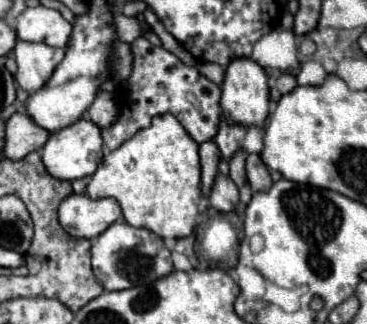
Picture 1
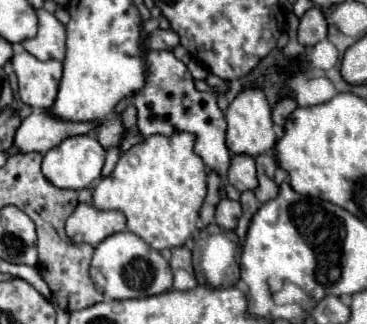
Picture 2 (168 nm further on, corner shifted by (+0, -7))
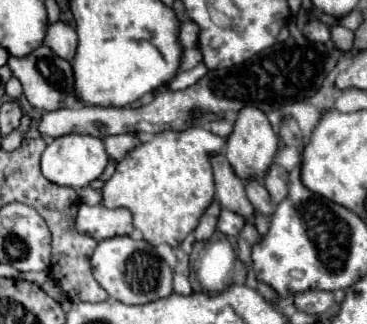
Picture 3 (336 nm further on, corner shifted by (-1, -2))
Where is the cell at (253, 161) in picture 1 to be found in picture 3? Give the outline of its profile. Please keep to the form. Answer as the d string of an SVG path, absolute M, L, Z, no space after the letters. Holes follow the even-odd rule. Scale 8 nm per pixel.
M271 165L269 173L267 173L265 179L263 179L263 185L267 187L267 191L269 191L269 195L271 195L271 201L273 201L275 205L281 203L281 201L287 197L287 177L289 177L289 173L287 173L283 167Z

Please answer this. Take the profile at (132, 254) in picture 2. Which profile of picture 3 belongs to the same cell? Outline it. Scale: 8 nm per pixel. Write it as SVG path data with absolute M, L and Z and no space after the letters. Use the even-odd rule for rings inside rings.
M111 237L99 241L93 257L93 275L97 283L109 293L111 299L135 305L135 303L149 303L173 293L173 271L171 267L157 255L155 247L147 241L135 241L131 237Z

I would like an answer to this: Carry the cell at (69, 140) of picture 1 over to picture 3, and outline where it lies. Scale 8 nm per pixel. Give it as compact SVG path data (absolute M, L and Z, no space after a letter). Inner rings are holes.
M71 133L71 135L63 135L63 137L49 141L47 149L41 155L41 173L55 185L81 189L81 187L87 187L91 181L95 181L105 171L107 161L109 157L99 137Z

